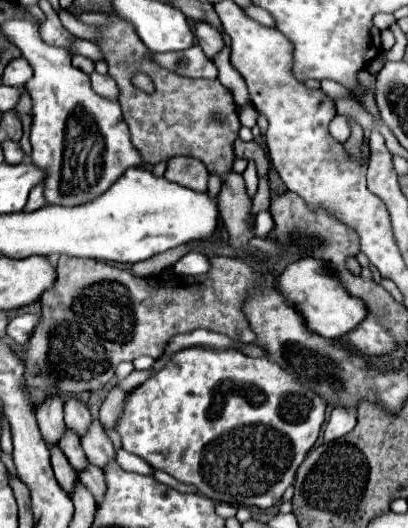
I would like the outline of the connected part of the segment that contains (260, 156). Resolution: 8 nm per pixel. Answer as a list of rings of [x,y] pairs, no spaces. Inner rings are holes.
[[[236,140],[234,142],[234,152],[236,152],[236,158],[244,158],[244,160],[252,160],[258,168],[258,176],[264,178],[268,176],[268,158],[264,154],[264,150],[256,144],[256,142],[242,142],[242,140]]]

